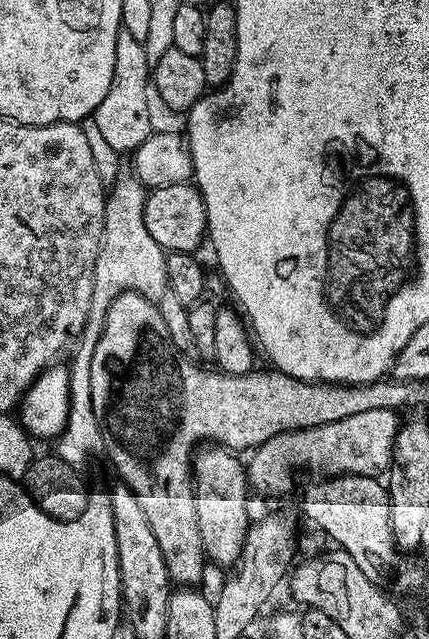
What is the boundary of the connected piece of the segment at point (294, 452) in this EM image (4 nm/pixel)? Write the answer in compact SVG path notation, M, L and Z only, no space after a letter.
M367 409L367 413L351 413L351 417L343 417L343 421L331 421L331 425L302 427L299 431L284 431L281 435L271 437L248 456L250 457L247 459L249 486L256 494L258 491L261 495L285 495L293 487L293 474L297 470L318 471L316 474L321 477L380 476L390 470L393 462L393 443L397 440L399 430L397 417L399 417L398 412L391 409Z

